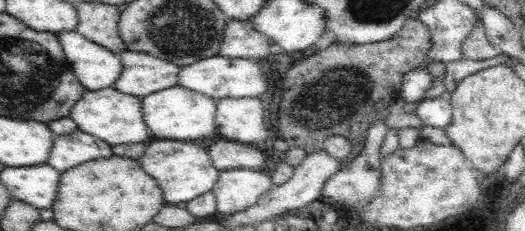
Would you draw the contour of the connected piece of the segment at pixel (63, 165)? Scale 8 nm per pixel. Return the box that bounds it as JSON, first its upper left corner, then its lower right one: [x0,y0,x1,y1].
[48,130,113,173]

